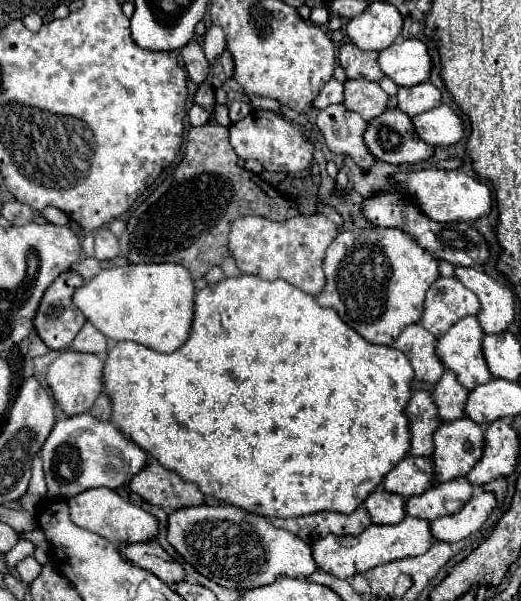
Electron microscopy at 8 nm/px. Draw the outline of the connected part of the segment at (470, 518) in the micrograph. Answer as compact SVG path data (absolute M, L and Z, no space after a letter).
M475 487L473 497L469 499L469 503L465 503L465 507L459 513L445 515L429 523L431 535L433 539L445 543L461 541L475 533L477 529L481 529L493 507L495 507L493 493L485 493L481 487Z

